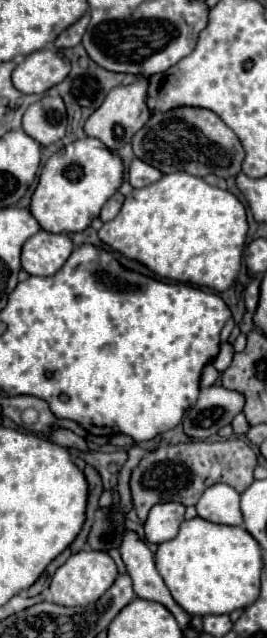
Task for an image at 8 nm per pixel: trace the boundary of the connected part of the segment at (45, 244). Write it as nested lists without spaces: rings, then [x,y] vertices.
[[[39,231],[25,245],[21,253],[21,265],[29,275],[55,275],[73,251],[73,243],[63,233]]]

